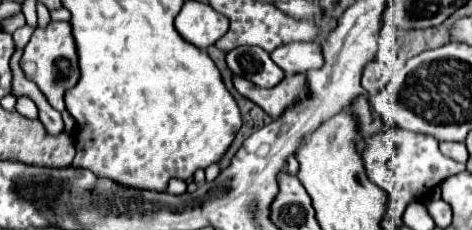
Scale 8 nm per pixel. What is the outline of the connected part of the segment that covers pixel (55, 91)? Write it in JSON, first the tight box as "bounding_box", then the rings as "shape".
{"bounding_box":[21,21,79,113],"shape":[[[51,21],[47,27],[37,27],[31,41],[25,47],[25,53],[21,57],[21,69],[27,79],[31,79],[41,93],[47,97],[49,105],[57,109],[59,113],[65,111],[63,95],[79,81],[79,57],[75,39],[71,35],[71,23],[67,21]]]}

